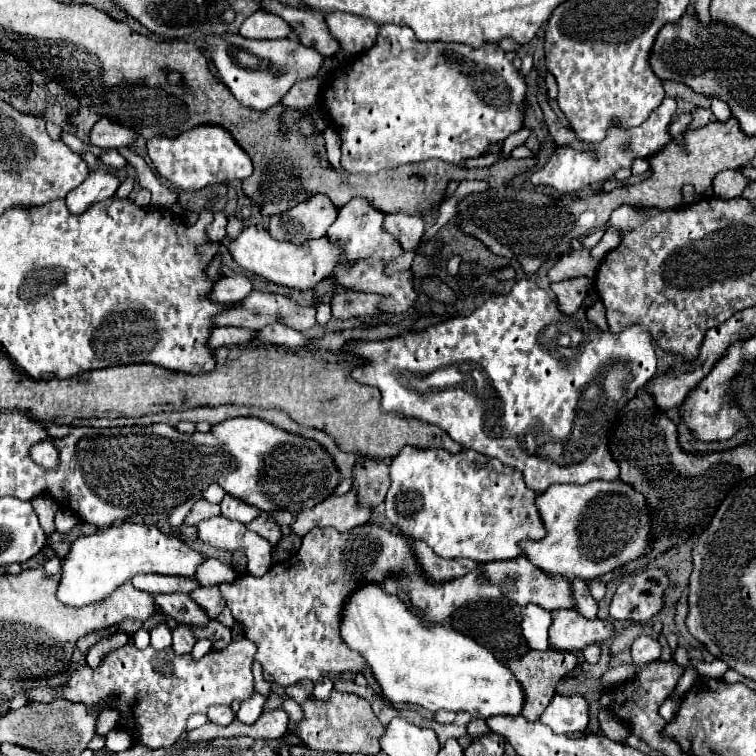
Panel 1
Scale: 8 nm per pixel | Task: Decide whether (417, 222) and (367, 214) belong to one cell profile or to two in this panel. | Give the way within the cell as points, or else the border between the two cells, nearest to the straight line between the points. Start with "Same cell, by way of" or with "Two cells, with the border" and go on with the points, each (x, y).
Two cells, with the border (386, 214), (384, 222), (385, 229), (391, 235), (393, 235), (394, 238), (397, 238), (398, 242), (401, 242), (401, 245), (403, 246), (404, 250)

